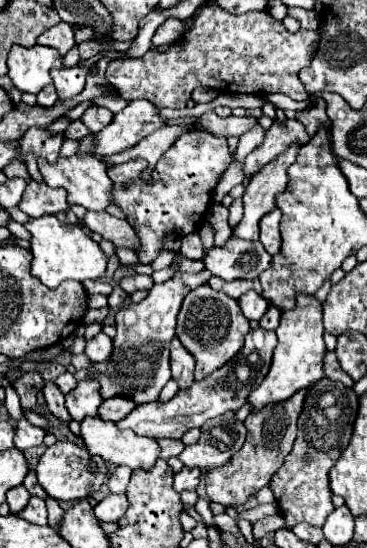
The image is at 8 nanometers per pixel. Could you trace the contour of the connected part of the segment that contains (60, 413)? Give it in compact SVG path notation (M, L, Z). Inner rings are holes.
M48 381L46 387L44 387L44 399L46 399L48 411L56 419L60 419L64 425L68 425L70 423L70 413L64 407L64 395L62 395L62 391L58 391L58 387L54 387L52 381Z

